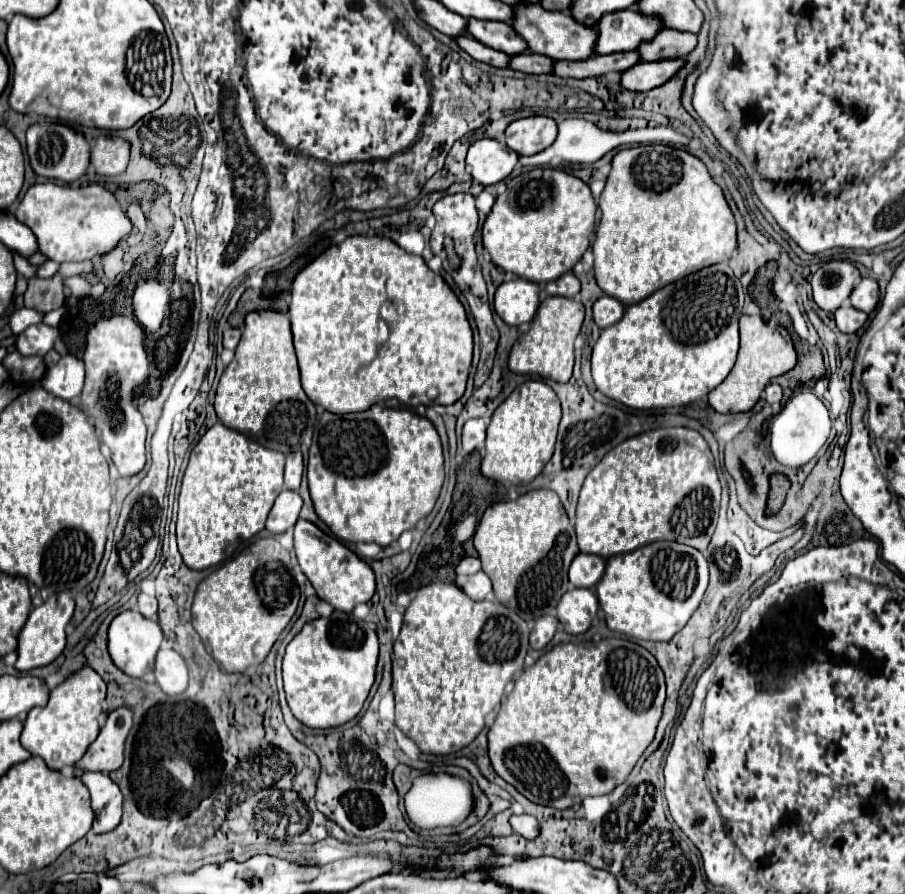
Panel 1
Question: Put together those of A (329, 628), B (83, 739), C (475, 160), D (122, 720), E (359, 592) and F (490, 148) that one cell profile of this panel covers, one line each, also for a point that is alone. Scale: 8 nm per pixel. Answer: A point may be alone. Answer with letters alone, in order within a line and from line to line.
A
B
C F
D
E

